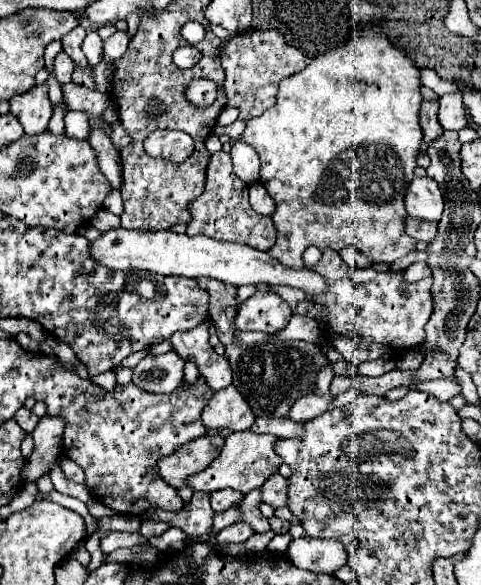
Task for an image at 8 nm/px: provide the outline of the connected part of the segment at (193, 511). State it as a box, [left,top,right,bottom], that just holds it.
[147,493,213,537]

